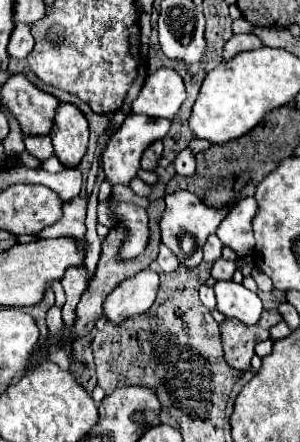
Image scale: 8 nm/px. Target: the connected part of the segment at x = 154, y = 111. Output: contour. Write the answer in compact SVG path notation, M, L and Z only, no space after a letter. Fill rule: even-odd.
M162 67L146 77L140 95L132 103L132 111L150 117L172 119L178 113L184 99L186 87L180 73Z

